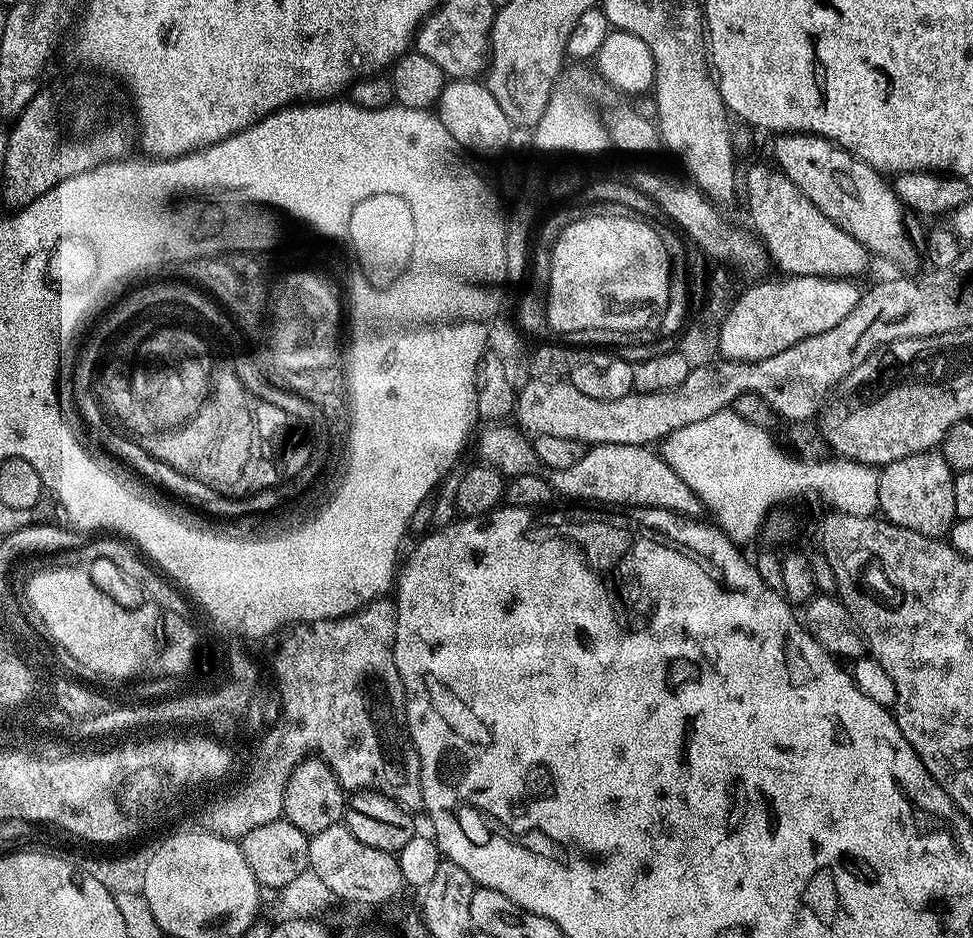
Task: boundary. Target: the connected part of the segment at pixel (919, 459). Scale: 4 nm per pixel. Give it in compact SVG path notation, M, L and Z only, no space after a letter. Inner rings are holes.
M940 450L915 452L912 456L883 465L879 498L879 511L883 519L918 534L944 538L951 533L952 525L957 521L954 510L954 473Z

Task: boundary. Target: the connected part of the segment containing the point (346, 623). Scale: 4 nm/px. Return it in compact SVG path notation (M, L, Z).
M388 598L372 600L349 616L297 624L288 634L276 652L272 668L280 687L279 703L288 700L288 716L300 724L300 732L292 732L296 748L300 744L320 744L319 759L328 764L341 788L352 792L381 792L405 812L419 813L424 806L420 759L408 729L404 687L394 662L395 603Z

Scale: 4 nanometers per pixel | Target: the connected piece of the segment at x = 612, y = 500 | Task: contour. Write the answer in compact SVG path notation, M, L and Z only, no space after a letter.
M594 444L585 451L583 458L574 462L566 470L552 472L550 483L557 493L560 492L564 498L576 498L572 496L581 496L581 501L596 502L592 500L601 500L601 505L616 506L612 504L628 504L629 509L633 508L661 508L667 512L675 512L678 516L689 518L699 517L699 512L705 511L705 505L700 500L698 494L678 478L678 474L665 462L663 455L652 453L653 449L639 444Z

